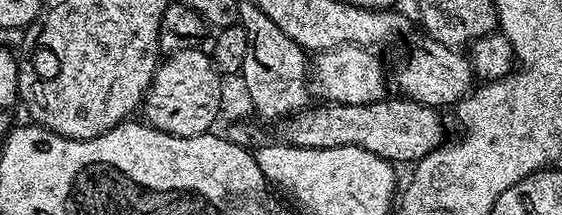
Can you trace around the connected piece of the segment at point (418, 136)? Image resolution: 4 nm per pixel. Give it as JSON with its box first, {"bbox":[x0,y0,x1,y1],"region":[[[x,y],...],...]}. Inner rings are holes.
{"bbox":[279,95,445,163],"region":[[[403,95],[395,96],[369,105],[313,104],[307,109],[300,110],[299,113],[283,118],[279,126],[280,133],[284,136],[281,138],[287,144],[307,149],[357,145],[393,163],[421,161],[438,146],[445,144],[444,121],[440,118],[441,114],[431,105],[410,101]]]}

